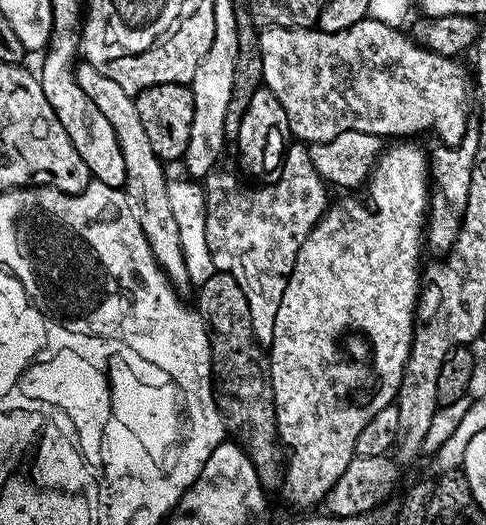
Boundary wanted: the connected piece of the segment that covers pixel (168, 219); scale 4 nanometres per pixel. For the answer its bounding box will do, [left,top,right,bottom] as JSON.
[75,61,190,288]

